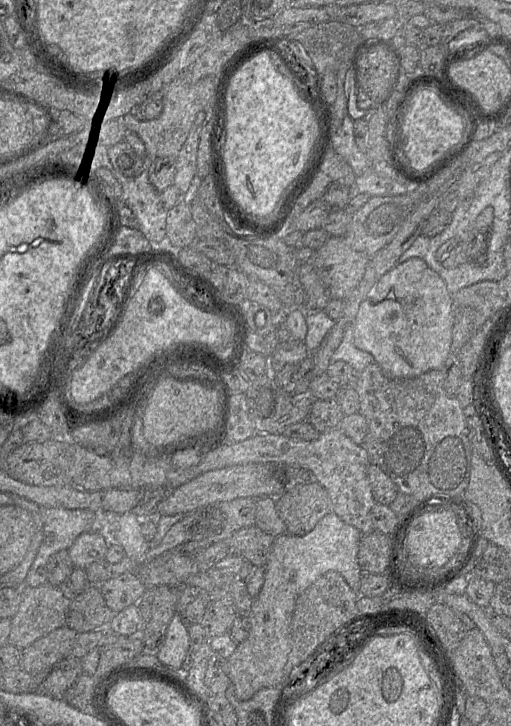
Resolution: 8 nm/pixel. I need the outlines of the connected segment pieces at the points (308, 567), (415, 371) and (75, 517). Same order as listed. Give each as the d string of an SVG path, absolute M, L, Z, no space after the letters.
M331 511L306 535L295 536L286 532L273 539L264 566L264 583L253 599L247 617L248 637L237 643L234 652L224 661L224 670L238 699L248 700L261 688L278 686L282 680L291 651L291 619L296 600L316 579L335 571L358 593L363 574L357 560L361 535L358 529Z
M412 257L403 263L397 263L380 277L361 302L353 324L353 343L357 349L372 355L374 362L387 377L411 379L430 370L443 368L450 355L452 295L445 282L424 260Z
M45 509L43 541L31 569L45 567L51 555L69 549L79 535L94 530L94 526L95 512L90 509Z

